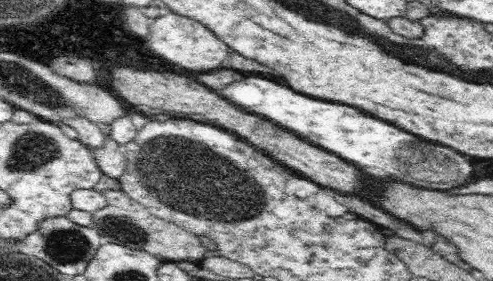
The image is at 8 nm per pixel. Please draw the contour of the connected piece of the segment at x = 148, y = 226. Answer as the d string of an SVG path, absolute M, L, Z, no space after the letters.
M103 190L103 197L107 205L103 209L94 211L93 223L99 232L101 244L115 243L129 248L139 249L150 255L170 262L199 262L207 257L207 247L203 247L199 237L174 223L155 217L149 210L129 198L123 190Z

